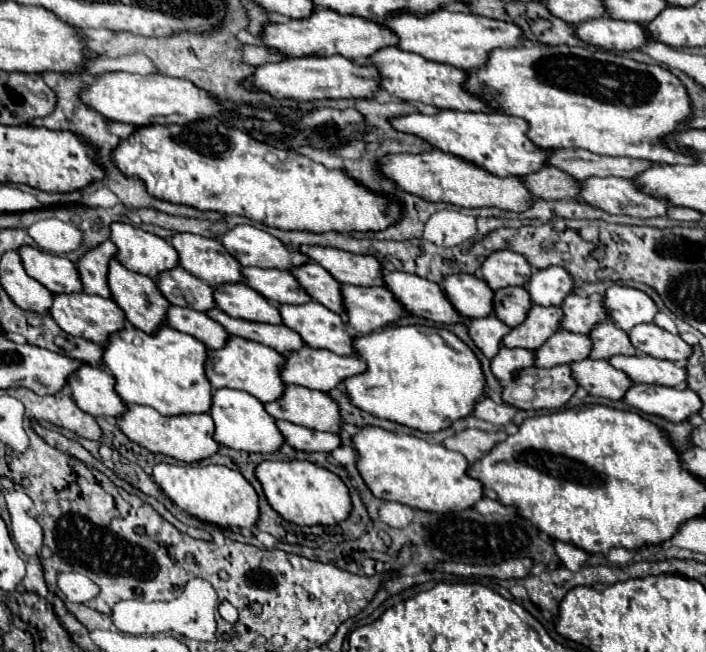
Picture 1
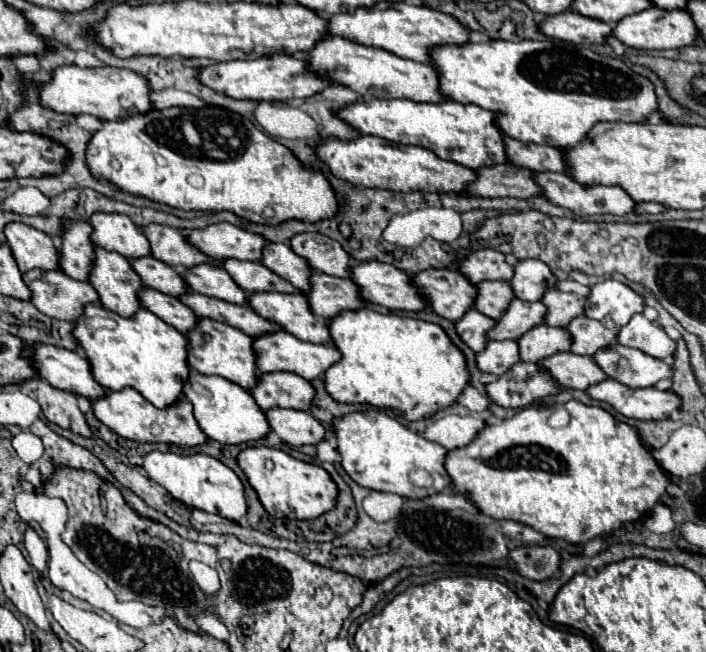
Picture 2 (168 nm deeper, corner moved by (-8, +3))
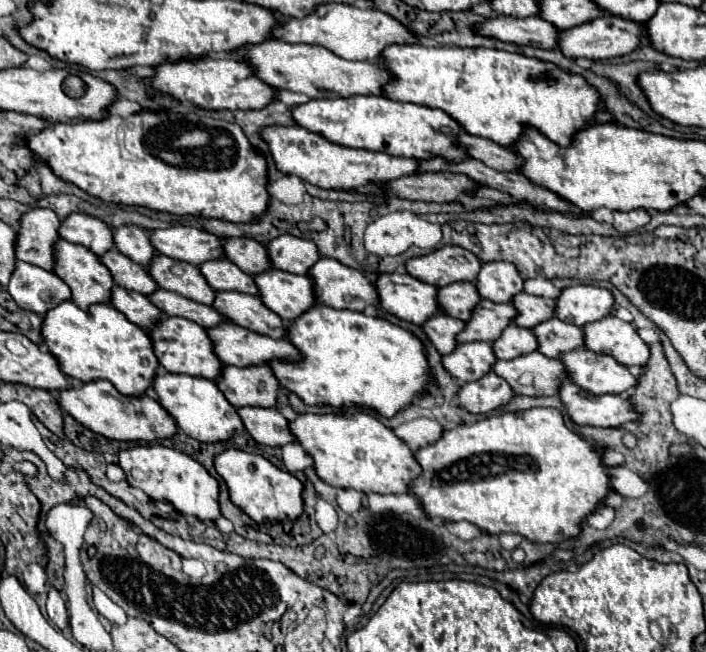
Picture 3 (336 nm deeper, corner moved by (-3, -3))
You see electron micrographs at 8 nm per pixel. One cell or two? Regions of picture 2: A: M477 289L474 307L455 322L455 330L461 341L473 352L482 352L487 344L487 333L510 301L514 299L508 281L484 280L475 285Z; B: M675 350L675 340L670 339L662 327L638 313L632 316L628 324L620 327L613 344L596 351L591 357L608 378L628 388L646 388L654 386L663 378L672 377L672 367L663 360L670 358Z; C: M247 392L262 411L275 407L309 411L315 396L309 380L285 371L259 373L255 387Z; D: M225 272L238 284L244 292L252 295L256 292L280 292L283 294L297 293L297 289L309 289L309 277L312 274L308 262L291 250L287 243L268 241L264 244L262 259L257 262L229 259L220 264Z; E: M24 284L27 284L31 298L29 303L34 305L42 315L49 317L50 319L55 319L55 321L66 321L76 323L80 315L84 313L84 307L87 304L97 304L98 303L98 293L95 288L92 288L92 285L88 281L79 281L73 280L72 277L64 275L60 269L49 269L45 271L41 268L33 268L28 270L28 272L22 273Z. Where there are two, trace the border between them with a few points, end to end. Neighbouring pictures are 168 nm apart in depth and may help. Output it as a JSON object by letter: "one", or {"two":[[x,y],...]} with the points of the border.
{"A":{"two":[[473,308],[484,314],[495,320]]},"B":{"two":[[616,340],[621,345],[636,347],[648,355],[662,360]]},"C":"one","D":{"two":[[258,261],[283,277],[296,289]]},"E":"one"}

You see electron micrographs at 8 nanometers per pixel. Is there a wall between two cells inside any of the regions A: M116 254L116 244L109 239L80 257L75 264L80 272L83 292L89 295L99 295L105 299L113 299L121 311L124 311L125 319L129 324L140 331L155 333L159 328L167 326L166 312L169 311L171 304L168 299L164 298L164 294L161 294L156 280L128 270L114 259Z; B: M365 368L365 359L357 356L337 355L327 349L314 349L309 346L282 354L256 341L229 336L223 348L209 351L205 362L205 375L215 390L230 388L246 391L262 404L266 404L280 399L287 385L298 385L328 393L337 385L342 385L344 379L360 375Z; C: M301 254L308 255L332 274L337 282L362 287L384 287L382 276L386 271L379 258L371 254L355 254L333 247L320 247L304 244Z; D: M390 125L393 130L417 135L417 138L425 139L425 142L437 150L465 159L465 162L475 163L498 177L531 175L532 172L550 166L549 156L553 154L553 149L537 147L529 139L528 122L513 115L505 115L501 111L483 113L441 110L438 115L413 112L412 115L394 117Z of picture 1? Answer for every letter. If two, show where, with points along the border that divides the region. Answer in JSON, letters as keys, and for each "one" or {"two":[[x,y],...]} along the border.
{"A":{"two":[[114,259],[108,264],[107,271],[107,285],[113,298]]},"B":{"two":[[285,354],[280,377],[287,384]]},"C":"one","D":"one"}

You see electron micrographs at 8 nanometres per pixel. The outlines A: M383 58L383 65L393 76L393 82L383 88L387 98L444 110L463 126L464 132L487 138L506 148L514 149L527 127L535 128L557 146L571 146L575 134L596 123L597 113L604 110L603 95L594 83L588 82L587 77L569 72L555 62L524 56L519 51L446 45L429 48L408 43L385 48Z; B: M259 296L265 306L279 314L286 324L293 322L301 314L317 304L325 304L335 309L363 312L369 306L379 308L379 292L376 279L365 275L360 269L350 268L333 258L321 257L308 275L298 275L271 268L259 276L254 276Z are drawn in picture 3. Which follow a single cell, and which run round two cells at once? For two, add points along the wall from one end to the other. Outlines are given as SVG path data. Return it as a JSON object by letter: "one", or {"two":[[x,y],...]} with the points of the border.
{"A":"one","B":{"two":[[307,275],[314,282],[316,298],[320,302]]}}

